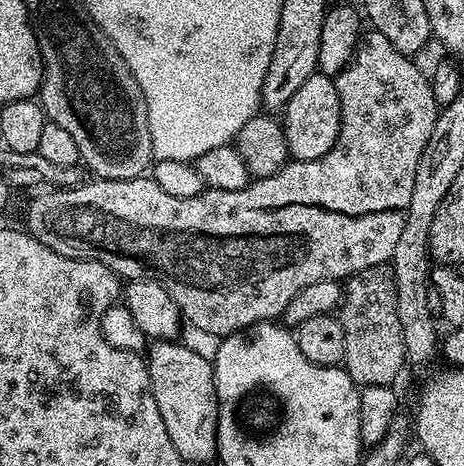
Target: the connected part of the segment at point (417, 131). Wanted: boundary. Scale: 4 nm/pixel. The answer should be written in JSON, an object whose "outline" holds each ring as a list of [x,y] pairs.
{"outline":[[[374,29],[368,30],[356,45],[355,54],[350,63],[339,75],[334,76],[335,88],[341,101],[341,129],[333,149],[316,159],[301,159],[288,162],[276,169],[271,176],[256,178],[246,187],[236,191],[219,191],[207,189],[202,195],[182,199],[169,197],[161,185],[157,185],[154,178],[140,177],[138,179],[101,179],[96,178],[95,183],[87,183],[84,187],[71,187],[68,191],[51,191],[48,195],[39,195],[27,207],[27,224],[25,230],[32,235],[41,245],[53,249],[70,259],[91,259],[94,263],[105,265],[116,275],[127,281],[136,279],[152,279],[157,281],[177,301],[182,318],[190,326],[205,329],[209,333],[226,337],[232,333],[242,332],[244,329],[254,328],[255,324],[274,320],[283,312],[285,305],[301,289],[326,279],[336,281],[346,280],[348,277],[364,271],[370,267],[377,267],[375,259],[379,255],[311,255],[311,239],[315,239],[315,227],[319,227],[319,251],[323,251],[323,243],[339,243],[339,235],[335,235],[335,227],[343,227],[343,219],[347,215],[359,215],[359,211],[375,211],[375,207],[401,207],[405,211],[409,205],[407,195],[413,197],[413,180],[417,178],[417,161],[421,161],[421,153],[425,153],[425,145],[429,141],[429,133],[433,133],[435,116],[439,114],[440,104],[431,96],[431,80],[421,68],[415,64],[414,58],[402,55],[381,32]]]}

